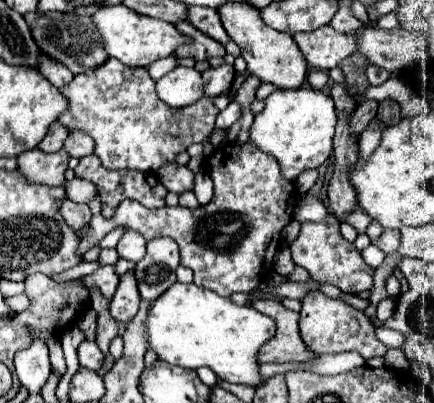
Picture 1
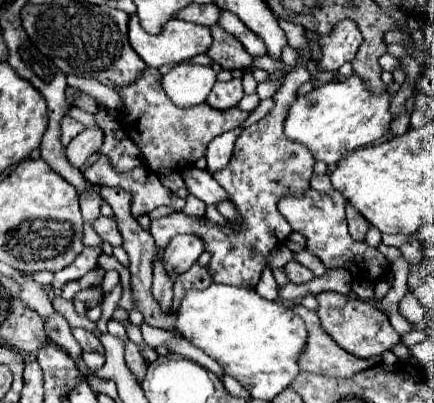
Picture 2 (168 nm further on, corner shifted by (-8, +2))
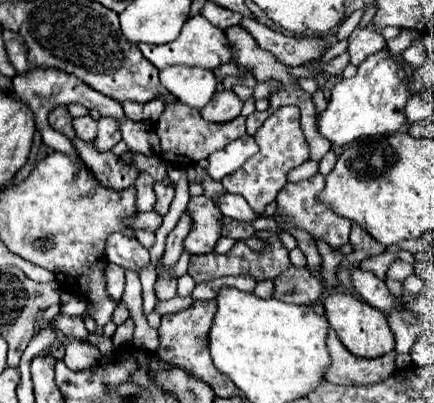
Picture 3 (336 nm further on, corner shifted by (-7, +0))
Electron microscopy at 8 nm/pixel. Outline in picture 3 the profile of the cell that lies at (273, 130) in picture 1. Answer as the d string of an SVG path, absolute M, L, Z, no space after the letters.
M381 50L361 62L353 78L341 80L333 86L327 108L317 114L317 132L321 132L333 148L349 146L359 138L393 134L407 122L403 108L409 98L407 70L399 58Z

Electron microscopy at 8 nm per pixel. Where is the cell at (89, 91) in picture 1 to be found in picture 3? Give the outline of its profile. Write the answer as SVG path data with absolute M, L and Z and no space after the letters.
M169 102L161 114L161 118L155 122L155 132L159 136L161 154L159 158L165 164L185 168L189 164L197 164L201 158L207 158L211 152L223 148L231 140L245 134L245 118L237 116L235 120L227 124L211 124L201 118L201 112L195 108L189 108L181 102Z

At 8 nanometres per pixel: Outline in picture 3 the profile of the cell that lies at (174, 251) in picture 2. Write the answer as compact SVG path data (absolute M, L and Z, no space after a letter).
M195 196L189 200L187 212L197 214L197 224L185 238L185 252L191 256L211 252L221 232L219 208L207 196Z

